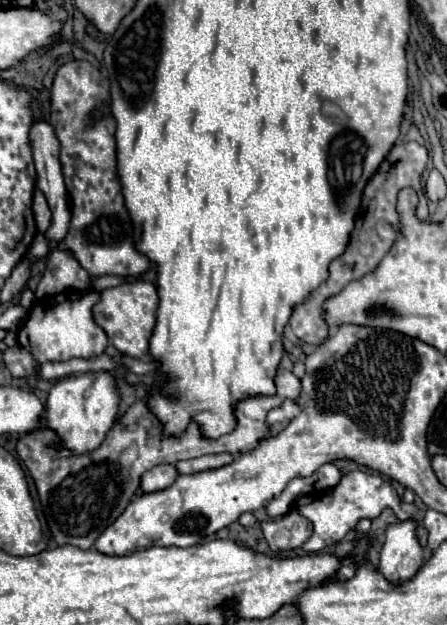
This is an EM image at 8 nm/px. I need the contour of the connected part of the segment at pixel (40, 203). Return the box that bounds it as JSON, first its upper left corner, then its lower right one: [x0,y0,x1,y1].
[34,190,50,232]

